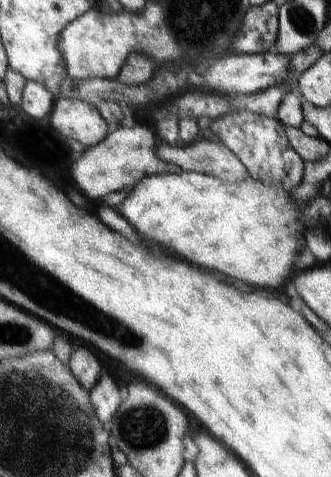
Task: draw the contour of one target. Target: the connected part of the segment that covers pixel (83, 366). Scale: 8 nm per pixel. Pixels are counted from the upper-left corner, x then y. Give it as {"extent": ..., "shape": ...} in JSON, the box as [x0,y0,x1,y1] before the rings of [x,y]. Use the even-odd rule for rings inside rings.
{"extent":[67,342,101,391],"shape":[[[75,342],[67,366],[73,376],[81,383],[85,390],[90,391],[99,378],[101,366],[95,351],[89,346]]]}

